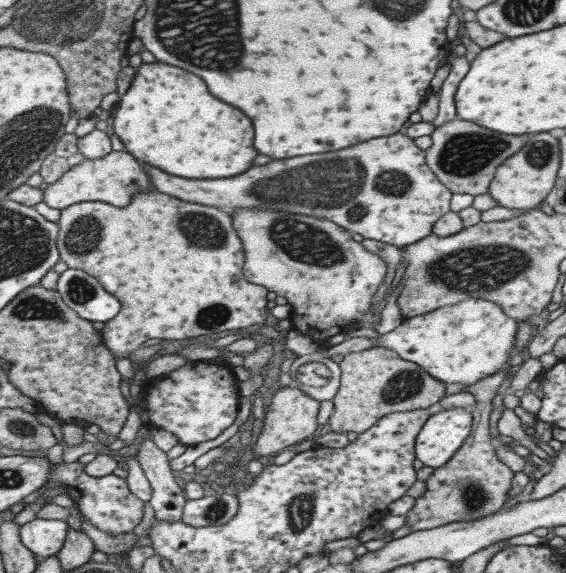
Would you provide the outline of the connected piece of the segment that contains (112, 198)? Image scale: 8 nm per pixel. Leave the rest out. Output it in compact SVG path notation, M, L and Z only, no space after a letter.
M110 151L102 158L96 160L83 159L80 164L73 166L70 170L64 172L56 182L48 184L46 189L42 190L42 202L62 211L71 204L80 202L104 202L116 208L124 208L130 203L130 198L137 192L150 192L154 190L146 170L138 164L138 161L126 151Z

